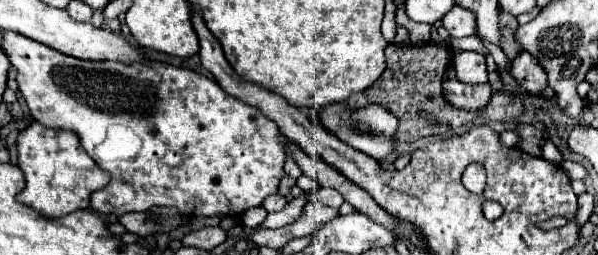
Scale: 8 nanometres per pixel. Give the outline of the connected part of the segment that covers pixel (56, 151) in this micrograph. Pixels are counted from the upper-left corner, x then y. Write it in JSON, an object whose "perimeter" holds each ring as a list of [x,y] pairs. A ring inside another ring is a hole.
{"perimeter":[[[34,121],[16,139],[18,167],[26,177],[26,187],[20,193],[20,201],[36,209],[44,217],[62,217],[78,209],[90,207],[90,195],[104,189],[110,175],[102,171],[92,157],[82,149],[76,133],[66,129],[50,129]]]}

